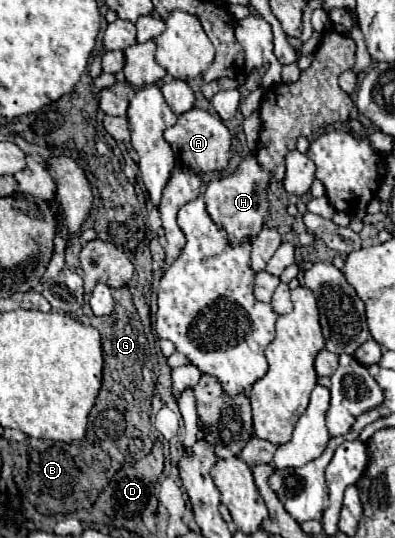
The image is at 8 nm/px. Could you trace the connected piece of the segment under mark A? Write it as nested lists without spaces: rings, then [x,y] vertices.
[[[192,108],[192,110],[180,114],[178,122],[164,132],[164,138],[172,146],[176,160],[180,160],[178,164],[184,164],[184,166],[188,166],[188,168],[192,168],[200,174],[222,170],[222,168],[228,166],[228,160],[230,160],[230,132],[220,118],[212,116],[206,110]]]

